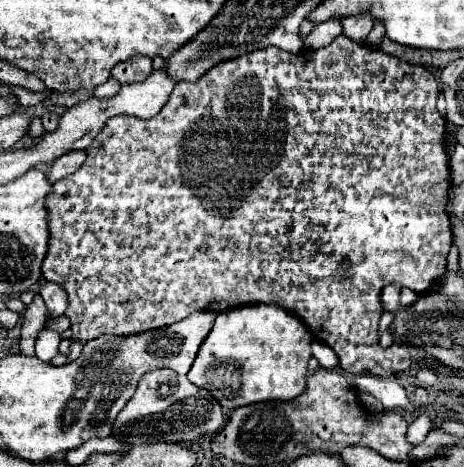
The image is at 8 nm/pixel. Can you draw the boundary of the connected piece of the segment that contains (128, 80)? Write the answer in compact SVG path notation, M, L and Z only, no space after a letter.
M135 56L129 58L127 62L119 62L113 68L113 78L119 80L121 84L135 84L135 82L143 82L147 80L147 76L153 72L153 64L151 58L147 56Z

